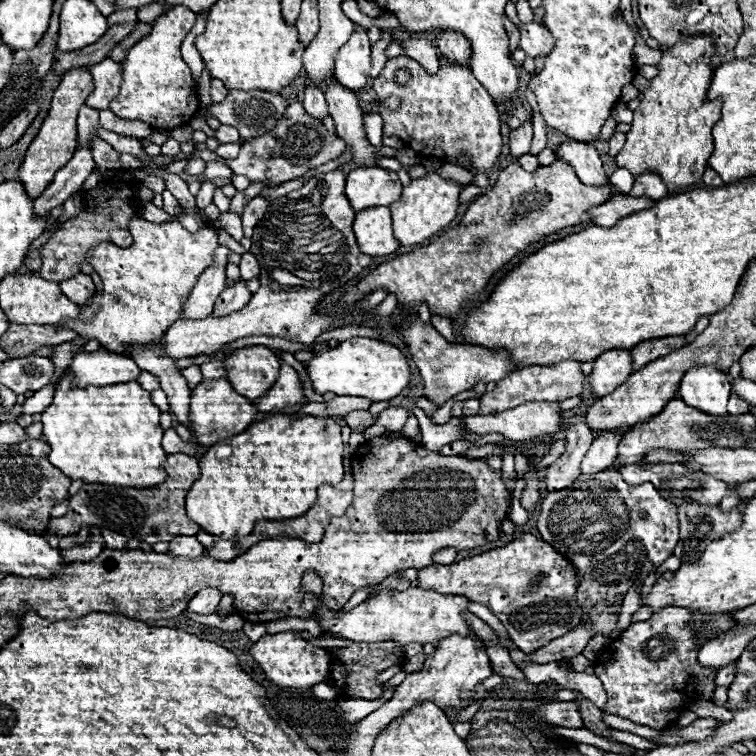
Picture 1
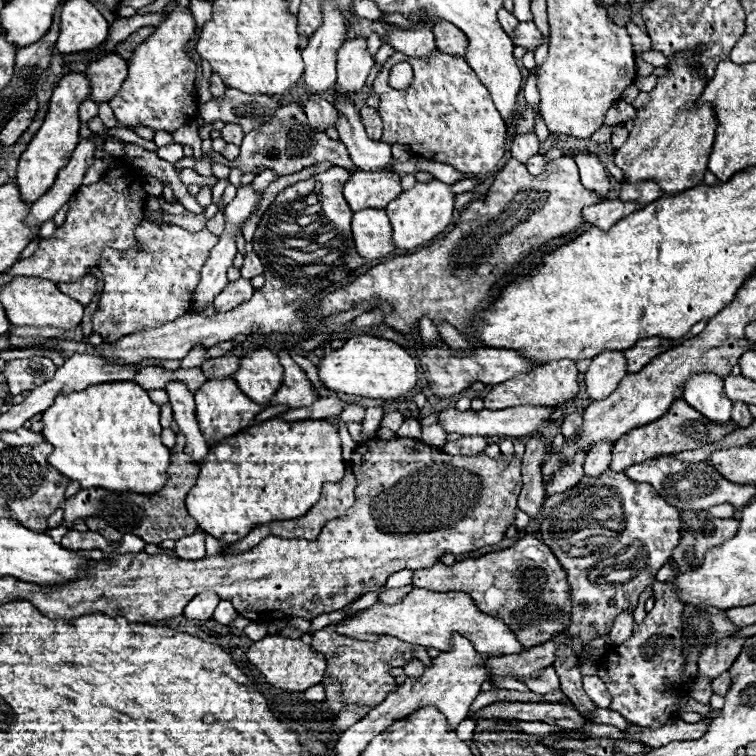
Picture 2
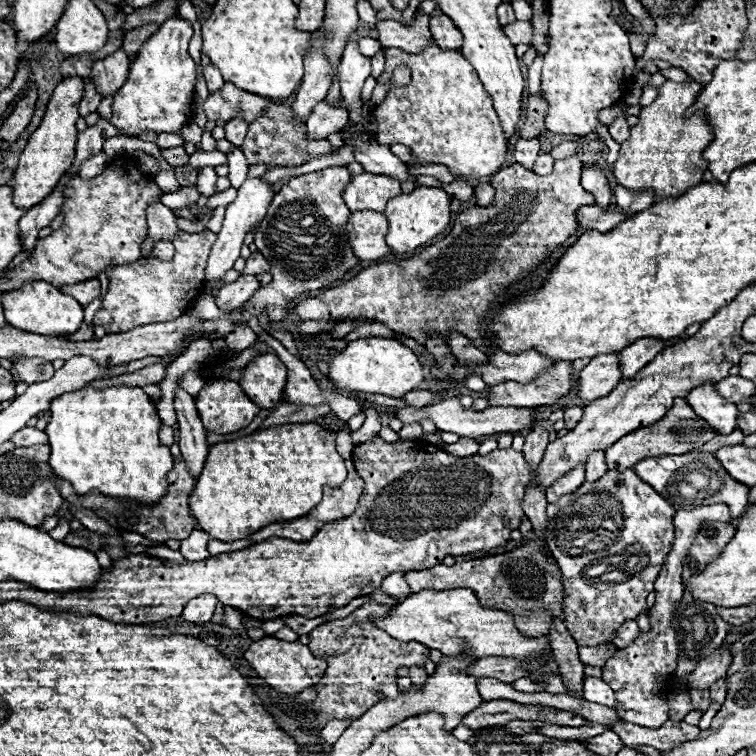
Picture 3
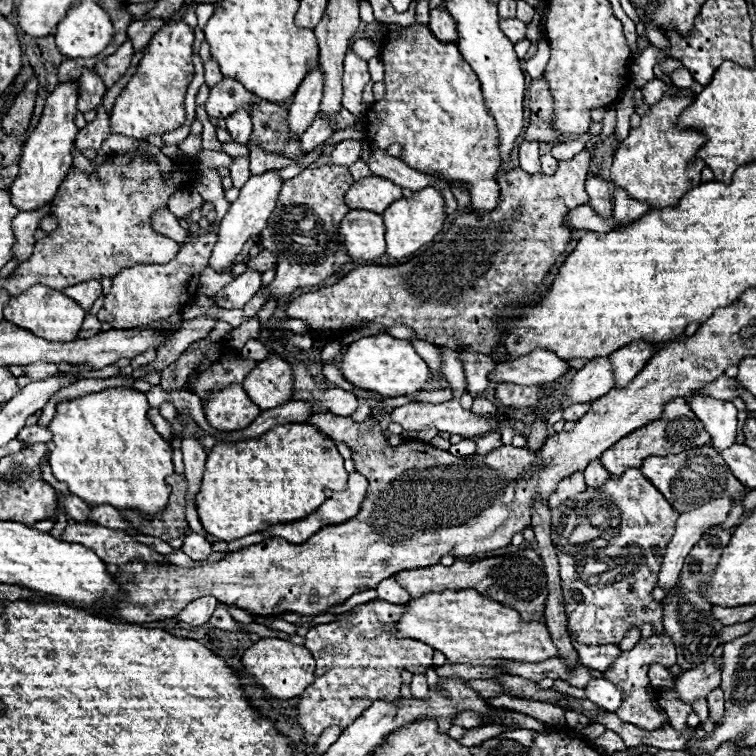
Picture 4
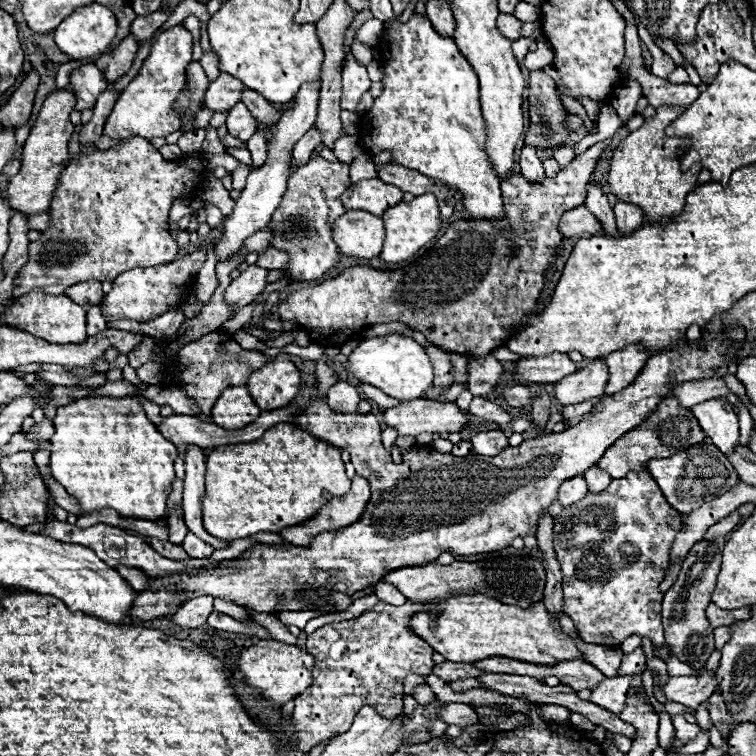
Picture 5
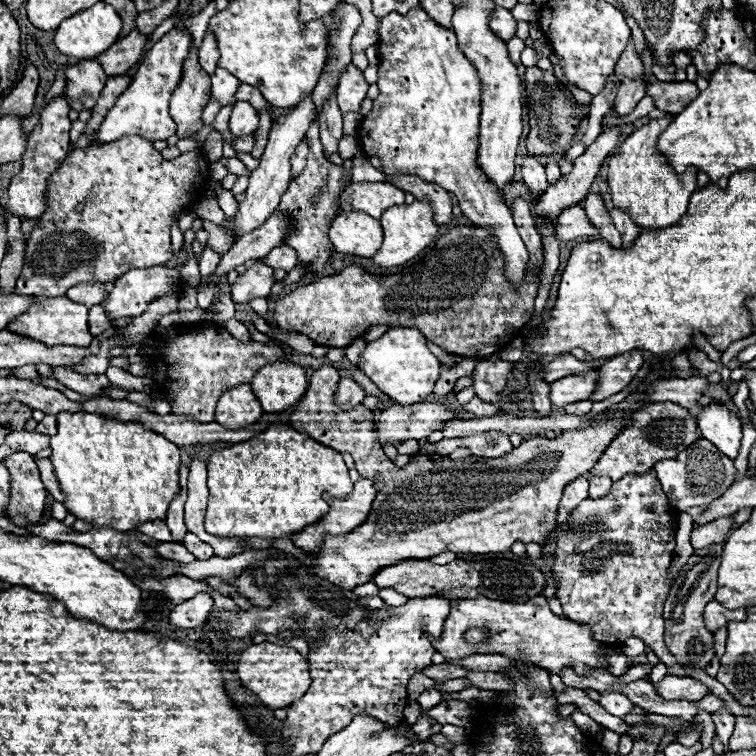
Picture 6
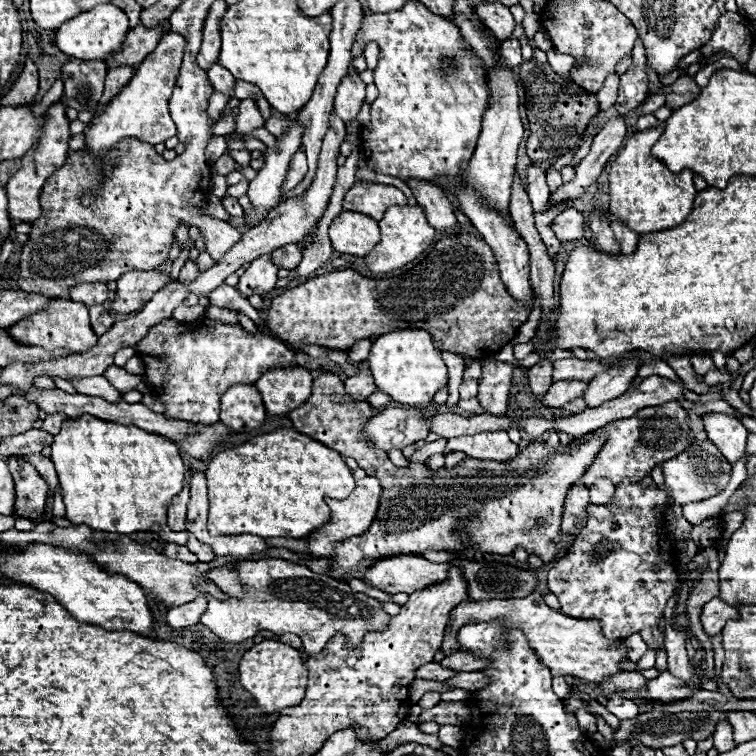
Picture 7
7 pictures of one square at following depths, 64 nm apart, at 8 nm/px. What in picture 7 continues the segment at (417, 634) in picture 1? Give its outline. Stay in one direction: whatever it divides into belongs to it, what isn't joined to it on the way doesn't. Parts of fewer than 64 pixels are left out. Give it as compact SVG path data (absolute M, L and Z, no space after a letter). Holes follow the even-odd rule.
M530 594L526 598L510 598L510 600L478 600L470 602L464 600L452 610L452 632L450 636L444 636L442 652L450 654L460 650L456 644L456 632L460 626L468 622L484 622L484 620L506 620L508 626L524 630L530 648L536 652L536 656L552 670L552 676L576 676L584 678L588 682L602 682L614 674L620 674L622 660L628 660L628 648L626 638L610 640L602 634L600 620L584 620L584 618L572 618L566 616L542 600L540 594Z

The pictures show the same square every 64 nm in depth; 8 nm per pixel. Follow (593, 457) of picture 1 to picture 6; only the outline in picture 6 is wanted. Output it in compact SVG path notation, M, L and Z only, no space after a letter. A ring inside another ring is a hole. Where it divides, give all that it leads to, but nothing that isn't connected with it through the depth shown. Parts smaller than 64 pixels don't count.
M594 476L594 478L590 480L590 498L592 498L592 500L604 498L610 488L612 488L612 480L610 480L608 476Z

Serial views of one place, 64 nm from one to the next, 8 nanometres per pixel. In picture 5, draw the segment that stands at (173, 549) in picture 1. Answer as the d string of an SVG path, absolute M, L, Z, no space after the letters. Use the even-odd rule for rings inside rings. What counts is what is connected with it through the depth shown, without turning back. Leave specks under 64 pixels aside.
M186 534L182 548L192 556L192 558L210 558L212 556L212 546L208 546L206 542L202 542L200 538L196 538L196 534Z

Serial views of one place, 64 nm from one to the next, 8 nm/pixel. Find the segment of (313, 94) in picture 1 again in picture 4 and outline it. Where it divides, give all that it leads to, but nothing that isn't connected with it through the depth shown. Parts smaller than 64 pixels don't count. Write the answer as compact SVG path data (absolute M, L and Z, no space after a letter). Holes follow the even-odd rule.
M340 110L338 114L336 114L336 118L334 118L334 122L336 122L336 126L340 128L340 130L344 130L344 128L348 128L348 126L354 126L354 124L358 124L356 122L356 118L348 112L348 110ZM316 116L316 120L310 124L310 128L300 136L300 150L304 154L308 154L318 144L326 142L330 136L332 136L332 126L322 116Z

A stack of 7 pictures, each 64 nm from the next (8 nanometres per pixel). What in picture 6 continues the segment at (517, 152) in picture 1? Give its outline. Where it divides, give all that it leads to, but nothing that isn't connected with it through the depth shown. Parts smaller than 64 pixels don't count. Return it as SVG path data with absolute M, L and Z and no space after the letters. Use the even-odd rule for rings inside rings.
M526 156L522 162L522 180L528 186L532 198L538 198L544 192L544 188L548 188L544 166L532 156Z

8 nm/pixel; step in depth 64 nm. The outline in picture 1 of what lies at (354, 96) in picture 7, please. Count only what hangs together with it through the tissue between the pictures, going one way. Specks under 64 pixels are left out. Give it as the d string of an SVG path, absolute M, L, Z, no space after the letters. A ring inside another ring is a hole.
M358 26L350 40L338 50L334 76L350 90L360 90L366 86L370 78L370 42L366 28Z

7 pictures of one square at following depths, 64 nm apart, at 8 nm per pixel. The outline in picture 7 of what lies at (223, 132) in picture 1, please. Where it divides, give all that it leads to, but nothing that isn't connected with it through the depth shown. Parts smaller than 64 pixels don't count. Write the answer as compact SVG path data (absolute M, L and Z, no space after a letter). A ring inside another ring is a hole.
M252 98L240 102L238 112L234 114L234 122L236 122L236 132L250 132L254 128L264 126L264 118L258 110L258 104Z

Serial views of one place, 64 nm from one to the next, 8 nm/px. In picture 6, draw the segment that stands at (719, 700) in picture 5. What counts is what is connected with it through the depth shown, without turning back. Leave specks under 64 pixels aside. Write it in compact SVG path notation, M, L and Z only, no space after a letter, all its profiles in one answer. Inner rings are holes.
M722 708L722 710L712 712L712 720L716 724L716 736L722 744L722 748L728 752L728 742L730 742L732 730L734 730L734 716L730 714L728 708Z

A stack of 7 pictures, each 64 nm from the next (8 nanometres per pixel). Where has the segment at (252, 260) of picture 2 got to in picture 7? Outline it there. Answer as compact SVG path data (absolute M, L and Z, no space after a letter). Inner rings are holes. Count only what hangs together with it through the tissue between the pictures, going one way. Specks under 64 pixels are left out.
M286 244L286 246L278 248L278 250L274 250L272 256L274 256L274 264L278 268L294 270L302 260L302 248L298 244Z

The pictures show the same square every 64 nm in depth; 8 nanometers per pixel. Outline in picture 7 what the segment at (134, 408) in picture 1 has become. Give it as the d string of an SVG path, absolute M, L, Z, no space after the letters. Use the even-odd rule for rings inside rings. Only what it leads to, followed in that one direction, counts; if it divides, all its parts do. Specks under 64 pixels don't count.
M88 414L78 416L74 422L62 426L60 434L54 436L50 460L56 464L56 472L60 478L66 518L74 526L88 524L98 526L104 532L118 534L150 532L154 524L166 526L168 506L172 498L184 488L184 464L174 442L136 426L106 422Z

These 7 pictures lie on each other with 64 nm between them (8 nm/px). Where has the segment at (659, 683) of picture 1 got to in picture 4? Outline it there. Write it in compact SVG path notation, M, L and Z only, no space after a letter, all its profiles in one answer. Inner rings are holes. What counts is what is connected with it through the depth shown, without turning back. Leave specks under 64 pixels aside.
M718 498L692 512L680 514L680 518L676 522L676 534L668 544L668 552L666 552L662 568L660 568L658 586L666 588L666 592L670 592L676 586L678 574L684 566L684 558L688 556L692 546L702 538L704 530L708 530L716 524L722 524L726 520L730 508L732 508L732 498ZM652 634L648 640L640 640L630 652L622 652L616 658L616 662L610 666L610 670L604 674L606 680L616 682L618 686L622 686L622 706L616 712L620 716L620 720L624 720L628 724L634 724L634 726L638 726L642 730L648 730L648 732L660 728L660 724L664 720L662 714L658 712L658 708L652 704L652 698L646 694L648 688L650 688L648 668L650 668L652 662L660 662L666 668L670 668L676 662L676 650L674 650L674 644L672 644L668 634L662 634L662 636Z

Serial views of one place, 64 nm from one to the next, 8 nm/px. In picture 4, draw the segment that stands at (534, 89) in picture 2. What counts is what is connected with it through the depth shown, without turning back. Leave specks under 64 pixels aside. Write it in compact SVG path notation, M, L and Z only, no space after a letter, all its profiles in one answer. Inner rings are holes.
M540 40L538 52L530 60L526 60L526 72L530 74L530 78L540 78L544 74L548 58L550 58L550 46L546 40Z

